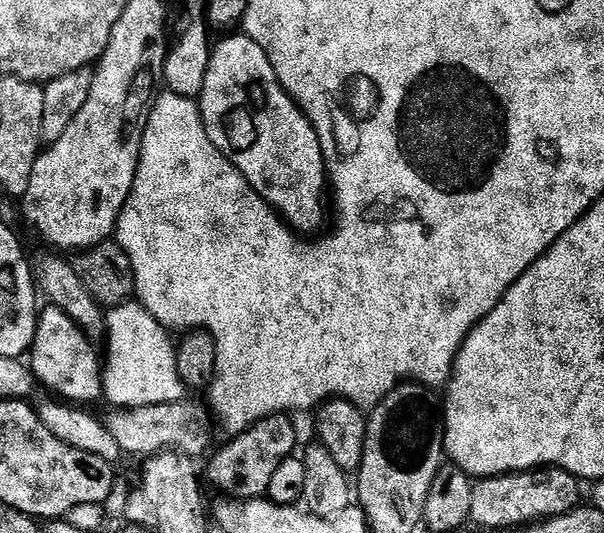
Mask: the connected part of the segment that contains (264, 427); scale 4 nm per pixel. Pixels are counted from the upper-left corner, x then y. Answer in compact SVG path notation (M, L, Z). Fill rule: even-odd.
M287 413L269 414L255 426L237 433L233 442L226 443L211 455L212 482L224 493L221 495L232 500L263 499L267 495L274 472L278 472L278 467L297 453L296 426L288 418L291 417Z

